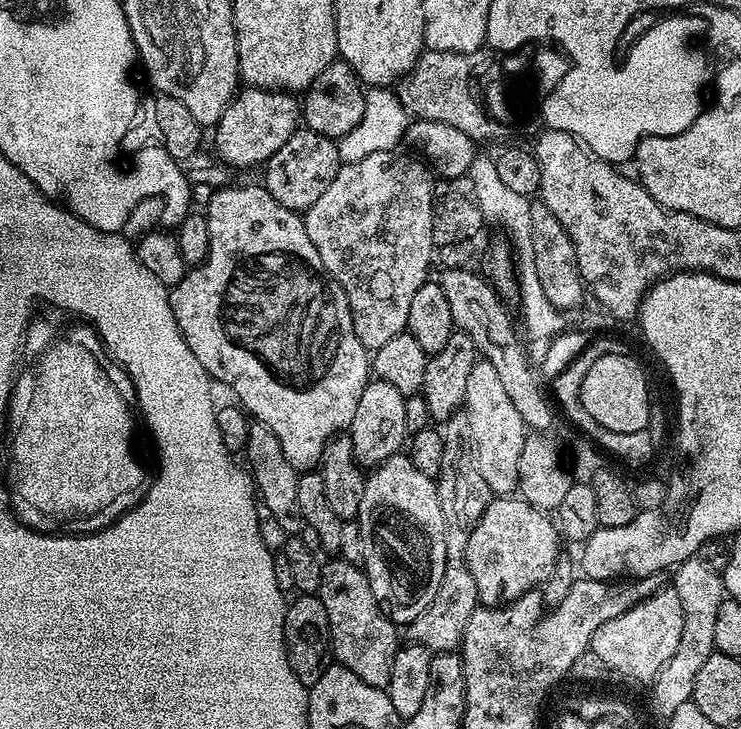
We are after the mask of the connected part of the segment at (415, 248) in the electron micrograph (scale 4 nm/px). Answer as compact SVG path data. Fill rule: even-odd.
M400 150L379 152L378 154L370 154L366 158L362 158L362 162L341 164L334 182L330 182L330 186L326 186L326 190L322 193L322 198L318 198L318 202L314 202L314 206L310 206L310 210L303 213L302 219L306 234L310 234L310 242L314 242L314 250L318 250L318 258L322 258L322 266L326 266L328 273L342 286L352 311L354 334L358 334L358 342L362 342L364 348L369 350L378 349L384 343L390 342L390 338L394 338L394 334L405 331L408 327L410 302L414 298L418 286L422 286L429 279L428 263L431 262L432 264L434 260L432 195L435 189L433 169L423 159L411 160L410 157L403 156Z

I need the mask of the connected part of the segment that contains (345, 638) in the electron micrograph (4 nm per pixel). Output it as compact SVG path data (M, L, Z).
M328 558L328 561L325 559L320 566L318 595L322 606L326 606L335 663L358 674L362 682L375 688L387 689L398 647L398 628L378 606L363 567L343 558Z

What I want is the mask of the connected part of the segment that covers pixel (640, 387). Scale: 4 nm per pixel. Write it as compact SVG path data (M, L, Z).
M606 354L606 358L598 358L598 362L590 366L586 378L582 378L580 387L580 401L586 414L590 414L594 422L606 426L606 430L614 430L618 434L645 431L652 416L652 404L648 401L648 376L634 356Z

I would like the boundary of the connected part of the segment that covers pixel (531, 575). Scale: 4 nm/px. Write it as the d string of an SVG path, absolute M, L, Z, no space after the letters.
M493 498L486 506L478 526L474 526L464 547L464 564L474 576L474 586L478 590L478 601L481 605L510 604L522 594L539 589L550 578L556 561L562 555L562 540L558 535L557 525L544 516L547 515L541 509L526 503L523 498Z

